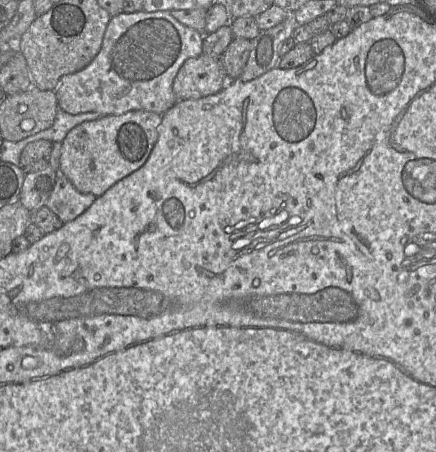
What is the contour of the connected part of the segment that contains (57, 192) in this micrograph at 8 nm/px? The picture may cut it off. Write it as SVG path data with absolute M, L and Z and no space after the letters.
M58 174L45 206L66 223L83 214L96 199L93 194L79 192L67 177Z

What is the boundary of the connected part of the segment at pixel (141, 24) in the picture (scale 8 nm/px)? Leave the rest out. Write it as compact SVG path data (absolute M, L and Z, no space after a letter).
M169 11L121 13L107 25L101 49L82 70L61 78L55 90L58 106L68 114L95 112L102 116L121 115L130 111L147 111L163 115L176 102L173 81L184 62L203 54L204 33L187 27Z

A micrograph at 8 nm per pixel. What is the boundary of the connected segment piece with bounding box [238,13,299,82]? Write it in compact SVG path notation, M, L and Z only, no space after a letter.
M289 13L288 17L278 25L260 30L258 35L250 40L250 54L238 80L251 81L278 67L279 50L283 42L291 37L294 29L298 26L294 14Z

